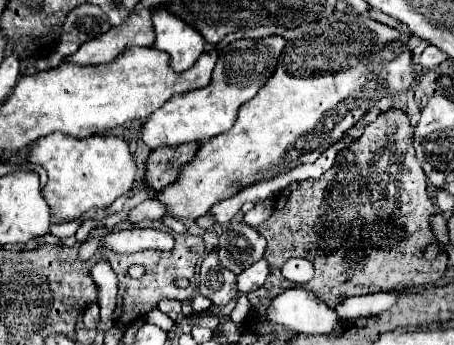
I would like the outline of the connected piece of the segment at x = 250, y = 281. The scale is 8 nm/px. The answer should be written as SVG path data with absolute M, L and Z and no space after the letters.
M259 259L257 263L249 265L247 269L243 269L237 275L237 287L241 291L255 291L257 287L261 287L265 283L267 275L269 275L269 263L267 263L267 259Z

